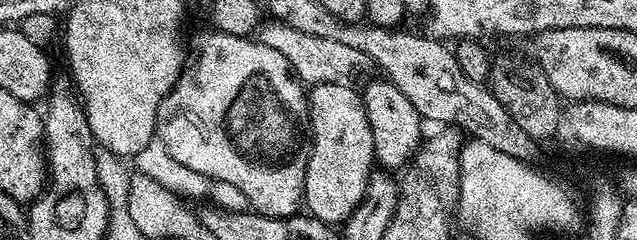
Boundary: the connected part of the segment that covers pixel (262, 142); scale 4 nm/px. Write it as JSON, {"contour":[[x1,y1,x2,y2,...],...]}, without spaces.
{"contour":[[210,30,210,33,198,44,198,65,195,66,194,72,183,71,173,90,166,96,165,100,160,102,156,136,157,139,164,142,164,146,168,146,168,152,172,154,172,158,176,158,176,162,181,162,184,166,189,166,192,170,209,176,211,181,223,180,236,186,238,194,243,197,246,195,246,198,244,197,245,203,250,203,247,205,260,216,273,216,275,218,292,216,299,211,300,205,303,203,306,191,306,167,308,166,312,143,310,139,308,92,302,81,295,76,288,58,284,58,284,54,280,54,280,50,272,50,272,46,264,46,261,39,233,36,217,30]]}

